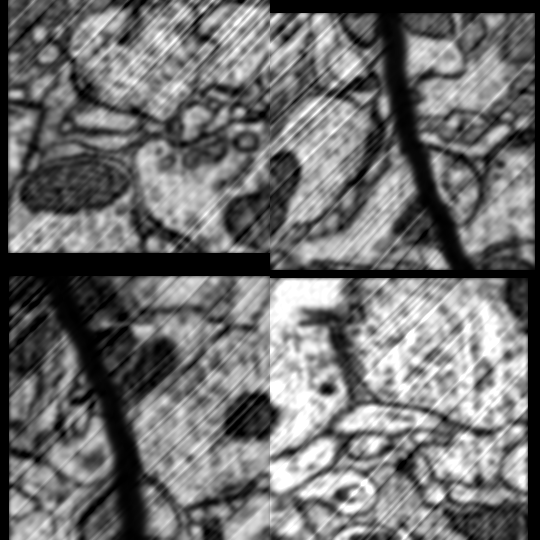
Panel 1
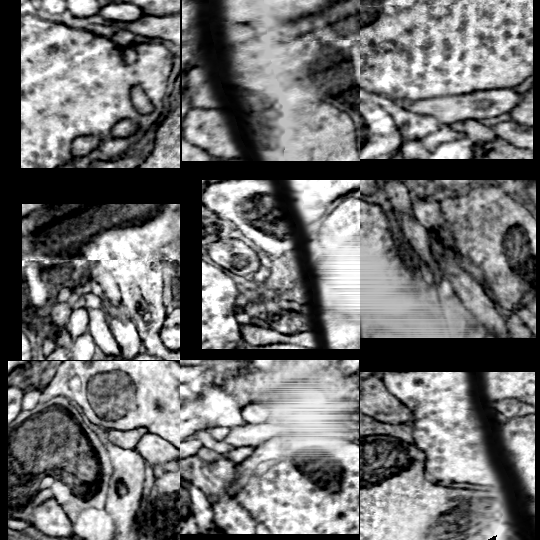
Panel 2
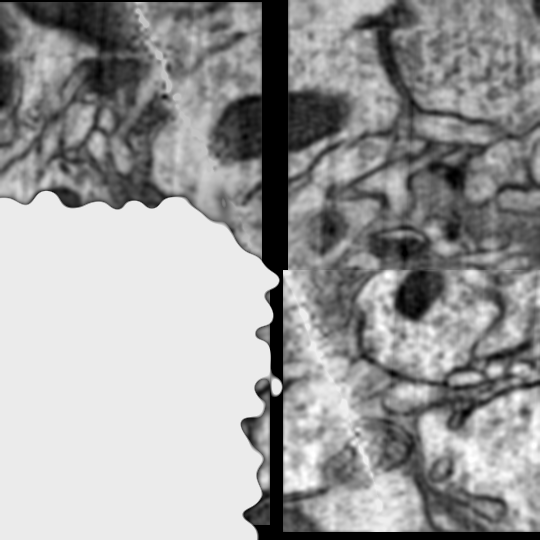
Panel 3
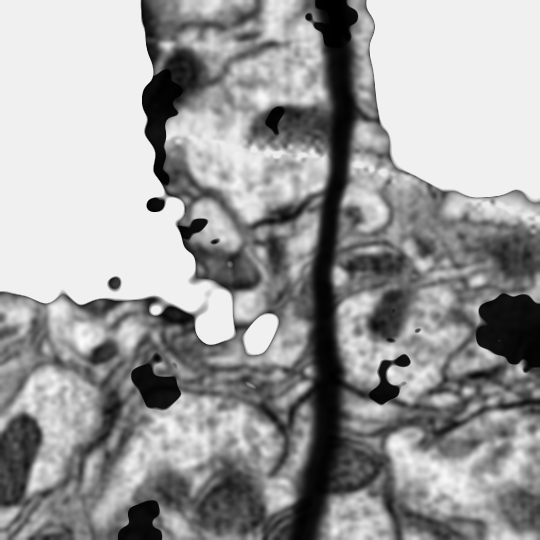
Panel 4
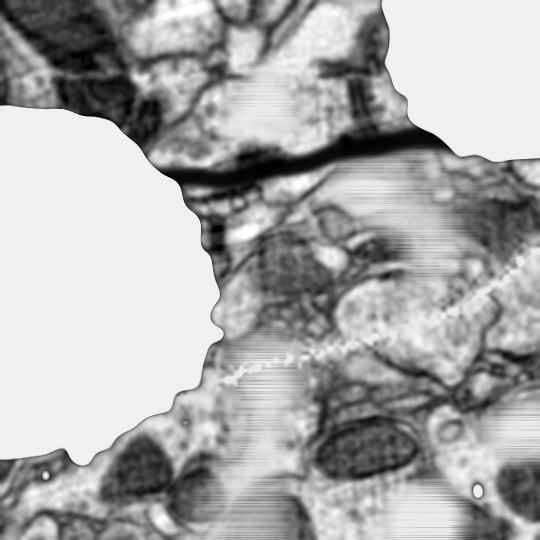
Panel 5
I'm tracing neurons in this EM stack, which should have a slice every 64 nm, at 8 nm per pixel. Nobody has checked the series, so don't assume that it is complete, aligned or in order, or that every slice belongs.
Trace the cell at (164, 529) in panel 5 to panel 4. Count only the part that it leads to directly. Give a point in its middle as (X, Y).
(174, 521)

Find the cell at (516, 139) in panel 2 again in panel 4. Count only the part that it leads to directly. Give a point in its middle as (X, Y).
(376, 214)

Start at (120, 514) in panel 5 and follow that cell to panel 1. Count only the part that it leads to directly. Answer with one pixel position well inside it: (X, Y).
(410, 253)

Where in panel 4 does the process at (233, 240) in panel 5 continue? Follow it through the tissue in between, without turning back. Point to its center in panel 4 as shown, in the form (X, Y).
(312, 226)

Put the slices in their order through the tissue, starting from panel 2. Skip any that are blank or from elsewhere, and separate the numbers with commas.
2, 3, 4, 1, 5

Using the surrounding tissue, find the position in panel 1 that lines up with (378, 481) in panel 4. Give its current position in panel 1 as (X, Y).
(126, 197)

